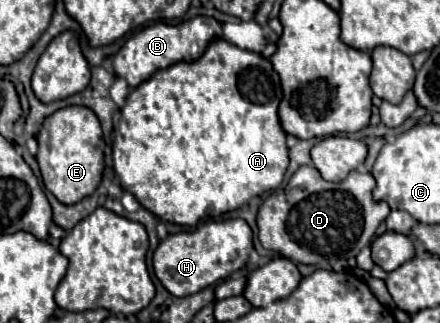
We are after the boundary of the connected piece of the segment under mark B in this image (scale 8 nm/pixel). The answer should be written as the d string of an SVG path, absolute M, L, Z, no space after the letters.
M193 17L179 25L153 23L139 29L127 39L127 43L113 57L113 67L117 77L125 79L129 87L137 87L143 81L151 79L153 73L157 73L159 69L165 69L179 61L197 59L209 45L209 41L213 41L213 37L221 37L221 23L217 23L213 17Z

